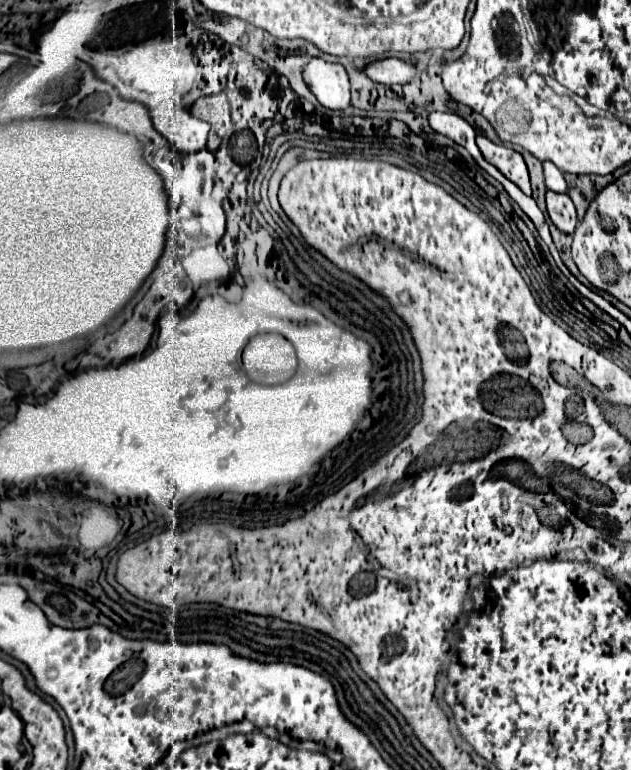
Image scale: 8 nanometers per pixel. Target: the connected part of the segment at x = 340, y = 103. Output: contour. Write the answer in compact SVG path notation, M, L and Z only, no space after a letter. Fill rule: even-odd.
M311 58L303 72L303 78L321 106L329 110L345 110L351 104L349 78L341 64Z

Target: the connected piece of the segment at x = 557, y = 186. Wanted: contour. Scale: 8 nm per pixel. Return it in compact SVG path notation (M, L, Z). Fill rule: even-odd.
M543 162L543 168L545 168L545 182L547 182L547 188L553 190L553 192L567 192L567 182L563 178L563 172L555 166L555 164L549 164L549 162Z

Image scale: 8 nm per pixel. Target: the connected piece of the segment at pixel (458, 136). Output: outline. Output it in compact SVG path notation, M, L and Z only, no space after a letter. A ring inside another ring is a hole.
M431 112L431 114L429 114L429 126L431 126L435 132L439 132L439 134L443 134L443 136L455 140L457 144L465 146L479 166L481 166L481 164L491 166L489 162L485 162L485 158L481 156L481 152L479 152L479 148L477 148L477 144L475 144L475 130L473 130L471 124L467 124L461 116L451 114L451 112Z

